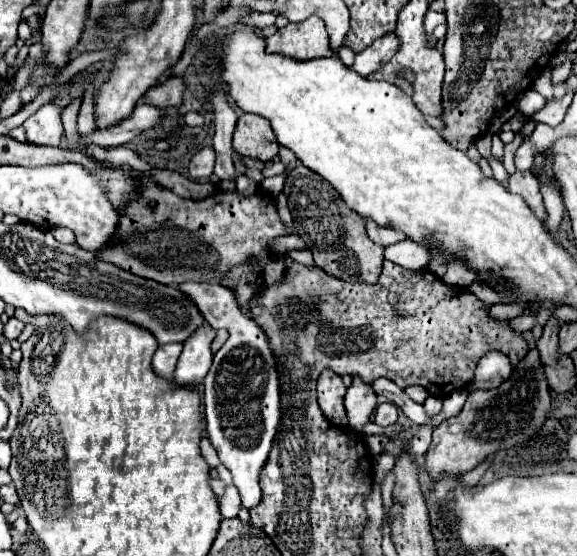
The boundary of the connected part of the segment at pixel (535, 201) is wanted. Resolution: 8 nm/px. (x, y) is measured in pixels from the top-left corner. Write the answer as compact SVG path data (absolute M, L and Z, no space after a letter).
M516 171L508 177L508 189L528 203L528 207L536 213L538 219L546 219L546 209L542 203L542 195L538 191L538 179L532 175L532 171Z

